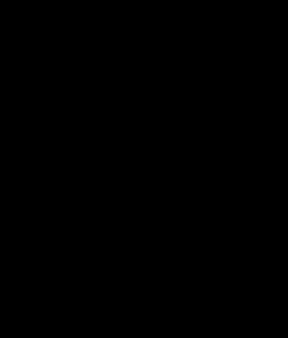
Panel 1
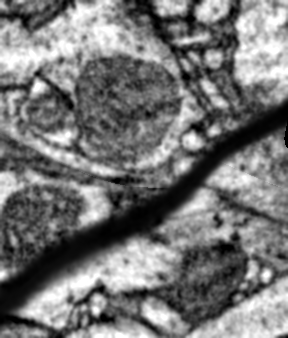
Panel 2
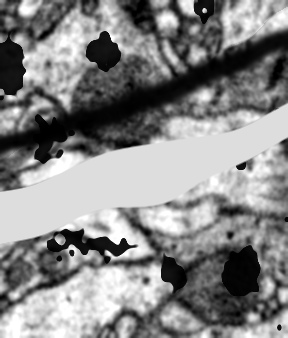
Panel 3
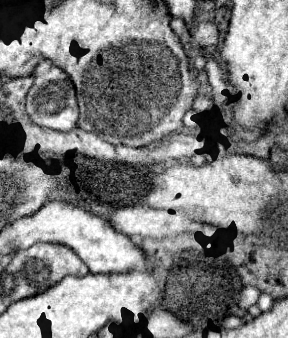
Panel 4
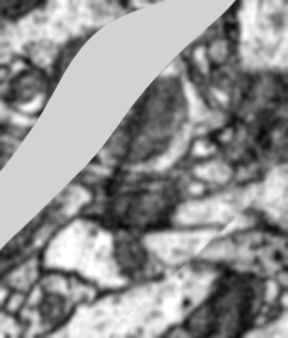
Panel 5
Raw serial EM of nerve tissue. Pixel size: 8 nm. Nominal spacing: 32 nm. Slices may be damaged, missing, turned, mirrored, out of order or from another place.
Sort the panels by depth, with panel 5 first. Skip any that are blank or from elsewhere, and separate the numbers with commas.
5, 2, 3, 4

